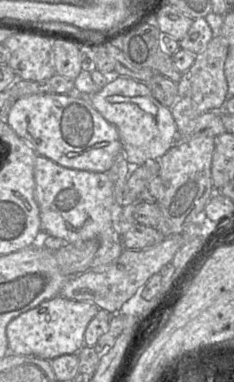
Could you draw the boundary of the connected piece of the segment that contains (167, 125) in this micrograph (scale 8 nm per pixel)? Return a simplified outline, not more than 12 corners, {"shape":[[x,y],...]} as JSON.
{"shape":[[117,76],[87,97],[131,167],[178,142],[171,109]]}

